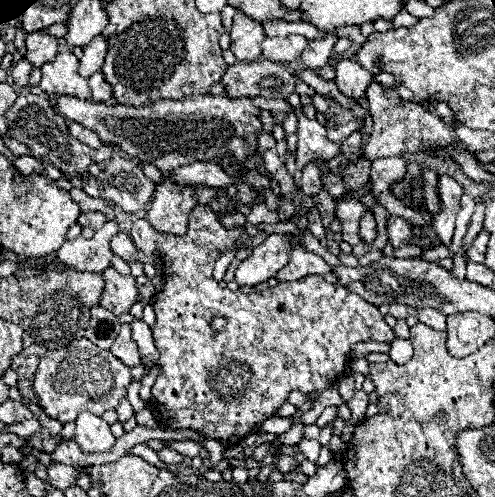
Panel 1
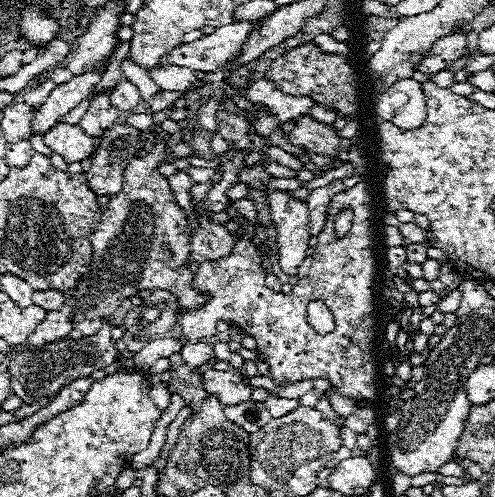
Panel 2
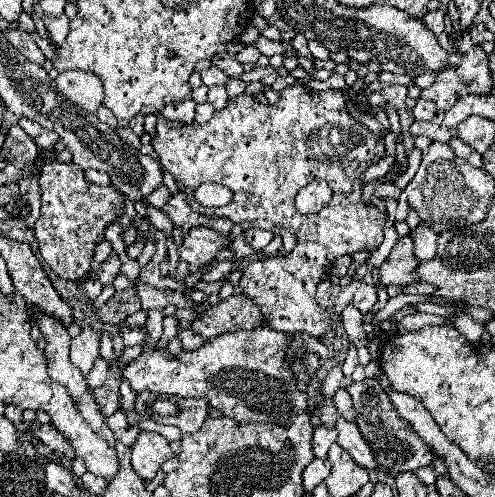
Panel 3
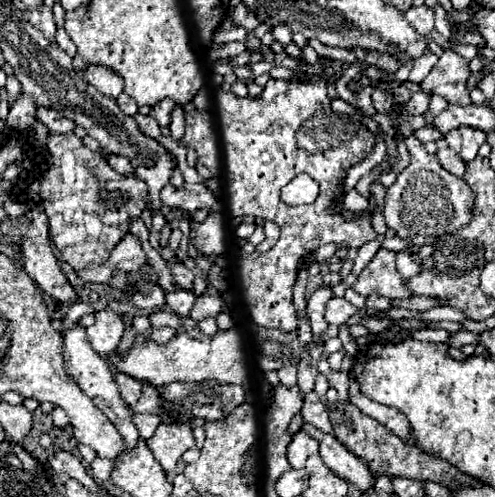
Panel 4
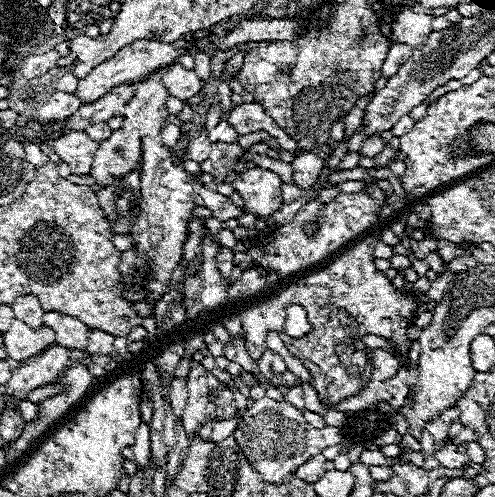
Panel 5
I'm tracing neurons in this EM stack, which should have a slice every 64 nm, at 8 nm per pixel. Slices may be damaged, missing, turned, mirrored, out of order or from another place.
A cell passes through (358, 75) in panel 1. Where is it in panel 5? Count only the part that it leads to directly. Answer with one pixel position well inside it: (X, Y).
(181, 84)

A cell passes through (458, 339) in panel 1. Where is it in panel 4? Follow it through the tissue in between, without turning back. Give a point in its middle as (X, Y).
(110, 85)

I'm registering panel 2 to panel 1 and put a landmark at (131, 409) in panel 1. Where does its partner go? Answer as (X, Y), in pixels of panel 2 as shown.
(344, 428)

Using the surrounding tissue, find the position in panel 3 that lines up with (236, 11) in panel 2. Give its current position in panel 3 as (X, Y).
(10, 307)

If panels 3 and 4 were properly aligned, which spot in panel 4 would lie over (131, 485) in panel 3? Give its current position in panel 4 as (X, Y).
(151, 473)

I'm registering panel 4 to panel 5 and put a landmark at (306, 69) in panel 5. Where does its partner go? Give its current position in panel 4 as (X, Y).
(74, 205)

